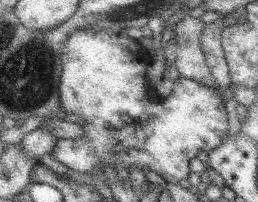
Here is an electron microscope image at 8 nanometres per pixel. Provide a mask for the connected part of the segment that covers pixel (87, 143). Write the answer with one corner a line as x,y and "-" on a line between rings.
125,28
113,31
77,29
63,41
59,59
61,66
57,87
59,106
63,113
79,115
84,124
79,125
83,128
79,139
56,138
50,153
55,161
59,161
63,167
71,171
90,173
91,169
97,168
103,171
105,164
114,169
114,166
121,162
127,169
131,165
141,171
142,167
151,169
166,183
183,184
189,175
189,160
194,159
198,151
208,153
217,148
219,142
227,136
227,114
224,102
217,91
179,76
173,82
171,93
165,99
160,100
152,96
145,77
150,60
138,41
127,36

